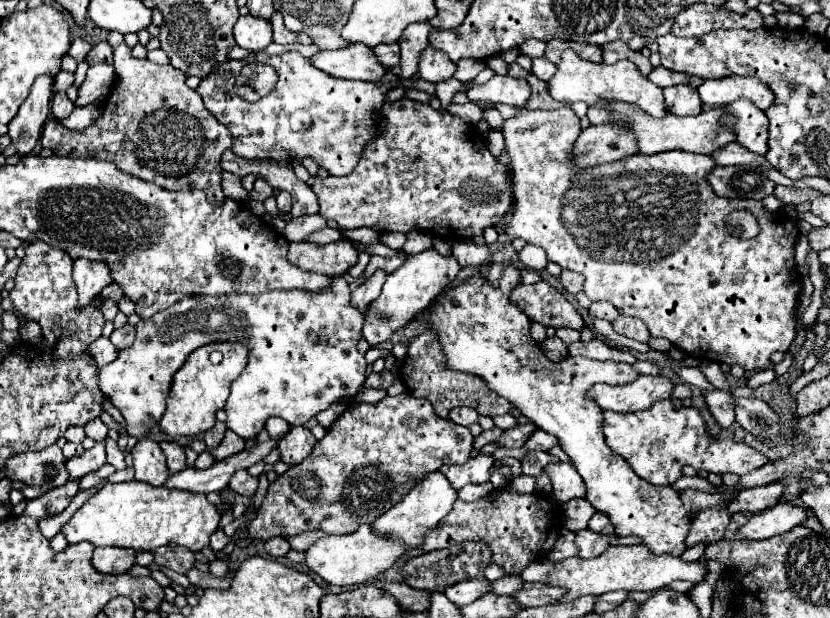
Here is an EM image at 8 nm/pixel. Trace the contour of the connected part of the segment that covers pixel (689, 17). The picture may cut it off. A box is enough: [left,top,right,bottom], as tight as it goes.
[673,4,763,38]

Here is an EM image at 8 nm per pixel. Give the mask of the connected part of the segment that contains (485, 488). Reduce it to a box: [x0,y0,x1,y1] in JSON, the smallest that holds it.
[459,482,493,500]

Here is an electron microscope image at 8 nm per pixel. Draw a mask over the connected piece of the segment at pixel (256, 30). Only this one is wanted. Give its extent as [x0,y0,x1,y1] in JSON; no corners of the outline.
[233,14,273,52]

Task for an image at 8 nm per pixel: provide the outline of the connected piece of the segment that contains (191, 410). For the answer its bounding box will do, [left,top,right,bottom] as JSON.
[159,342,247,438]

